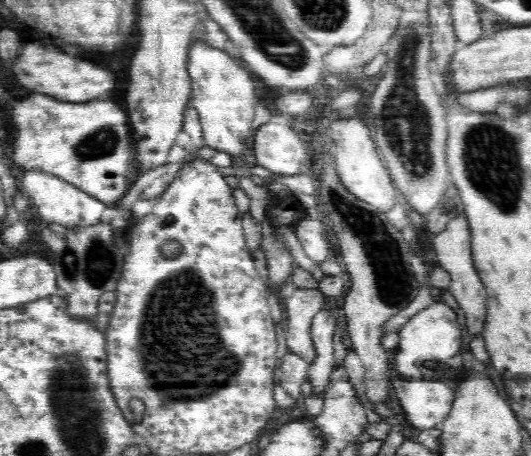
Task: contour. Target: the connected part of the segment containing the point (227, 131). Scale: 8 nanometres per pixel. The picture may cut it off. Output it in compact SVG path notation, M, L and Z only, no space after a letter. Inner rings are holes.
M197 41L190 46L188 58L187 71L191 76L192 87L191 104L199 114L204 144L231 156L245 154L245 140L251 134L259 95L253 76L229 53L203 41Z

